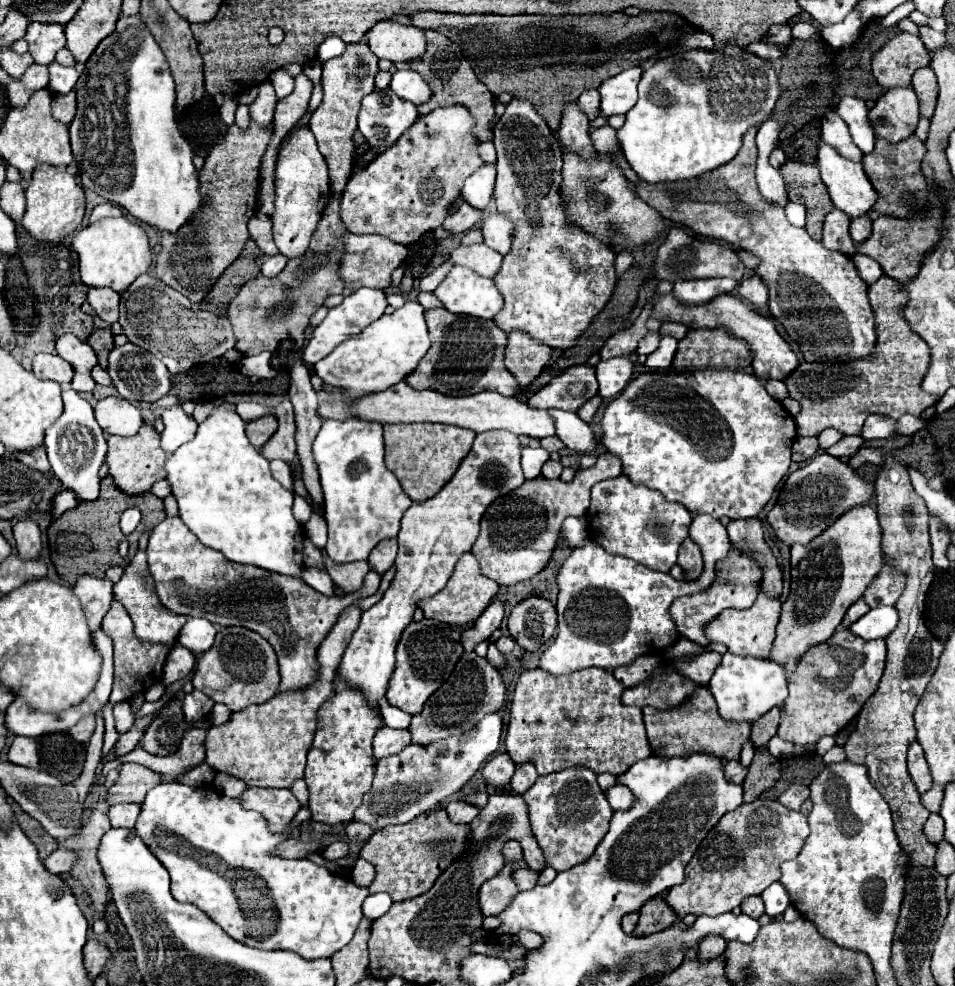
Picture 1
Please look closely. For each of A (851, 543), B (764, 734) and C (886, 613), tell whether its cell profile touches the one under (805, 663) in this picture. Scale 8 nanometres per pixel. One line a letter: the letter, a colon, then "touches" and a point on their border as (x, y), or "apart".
A: touches (819, 643)
B: touches (779, 720)
C: touches (863, 637)

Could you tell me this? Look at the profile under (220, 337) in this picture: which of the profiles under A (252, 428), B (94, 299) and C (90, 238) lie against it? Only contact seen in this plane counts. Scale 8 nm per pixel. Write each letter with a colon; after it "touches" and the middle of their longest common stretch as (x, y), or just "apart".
A: apart
B: touches (118, 306)
C: touches (133, 281)

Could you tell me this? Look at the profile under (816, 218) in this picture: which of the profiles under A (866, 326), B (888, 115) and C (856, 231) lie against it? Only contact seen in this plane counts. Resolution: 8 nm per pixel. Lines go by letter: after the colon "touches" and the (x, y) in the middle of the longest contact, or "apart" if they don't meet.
A: touches (810, 235)
B: apart
C: apart

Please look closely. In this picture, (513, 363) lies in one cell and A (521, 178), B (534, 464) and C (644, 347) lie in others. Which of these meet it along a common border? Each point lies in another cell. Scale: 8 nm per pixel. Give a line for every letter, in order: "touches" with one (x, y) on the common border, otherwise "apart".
A: touches (531, 337)
B: apart
C: apart

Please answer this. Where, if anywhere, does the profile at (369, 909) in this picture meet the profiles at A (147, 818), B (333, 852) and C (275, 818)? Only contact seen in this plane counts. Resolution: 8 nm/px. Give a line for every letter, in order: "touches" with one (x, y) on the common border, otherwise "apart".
A: touches (362, 903)
B: apart
C: apart

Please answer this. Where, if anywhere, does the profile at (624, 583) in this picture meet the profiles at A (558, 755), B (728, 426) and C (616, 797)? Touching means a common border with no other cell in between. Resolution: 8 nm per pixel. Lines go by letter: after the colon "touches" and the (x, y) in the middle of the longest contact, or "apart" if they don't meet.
A: touches (571, 672)
B: touches (710, 515)
C: apart

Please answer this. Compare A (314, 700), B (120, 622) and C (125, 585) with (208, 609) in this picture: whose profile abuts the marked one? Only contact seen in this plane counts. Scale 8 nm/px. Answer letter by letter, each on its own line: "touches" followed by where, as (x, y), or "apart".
A: touches (316, 652)
B: apart
C: touches (164, 606)

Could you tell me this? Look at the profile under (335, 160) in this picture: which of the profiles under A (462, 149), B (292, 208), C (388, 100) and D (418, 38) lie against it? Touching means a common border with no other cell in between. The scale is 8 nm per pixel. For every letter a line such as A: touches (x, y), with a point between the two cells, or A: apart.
A: touches (347, 181)
B: touches (323, 157)
C: touches (359, 107)
D: touches (370, 49)

